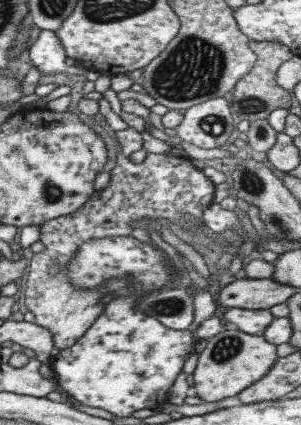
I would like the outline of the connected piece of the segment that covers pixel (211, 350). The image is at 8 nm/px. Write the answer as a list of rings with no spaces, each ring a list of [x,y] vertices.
[[[226,330],[207,339],[205,349],[201,351],[194,370],[196,395],[205,402],[219,401],[225,398],[235,400],[249,384],[261,379],[265,372],[277,362],[277,346],[269,343],[262,335],[253,335],[241,330]]]

